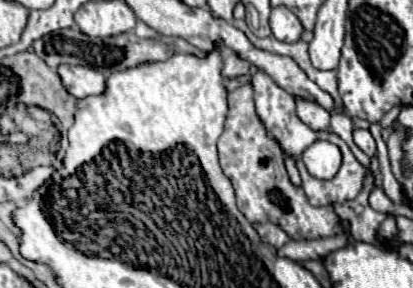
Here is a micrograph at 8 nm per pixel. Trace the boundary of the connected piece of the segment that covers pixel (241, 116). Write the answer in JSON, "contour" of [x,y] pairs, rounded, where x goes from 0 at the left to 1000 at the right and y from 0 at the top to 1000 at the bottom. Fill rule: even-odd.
{"contour":[[[605,292],[552,326],[552,403],[542,424],[542,458],[528,486],[528,542],[538,597],[562,625],[567,660],[576,667],[576,729],[610,778],[639,778],[654,764],[678,778],[707,833],[765,833],[818,813],[823,757],[804,715],[751,715],[736,660],[702,639],[688,583],[688,535],[673,493],[639,458],[639,438],[620,403]]]}

